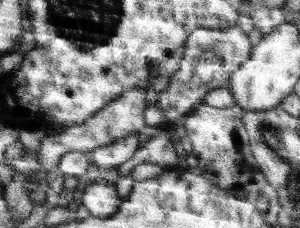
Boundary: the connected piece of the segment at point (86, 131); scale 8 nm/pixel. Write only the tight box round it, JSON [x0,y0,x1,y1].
[38,89,146,171]

